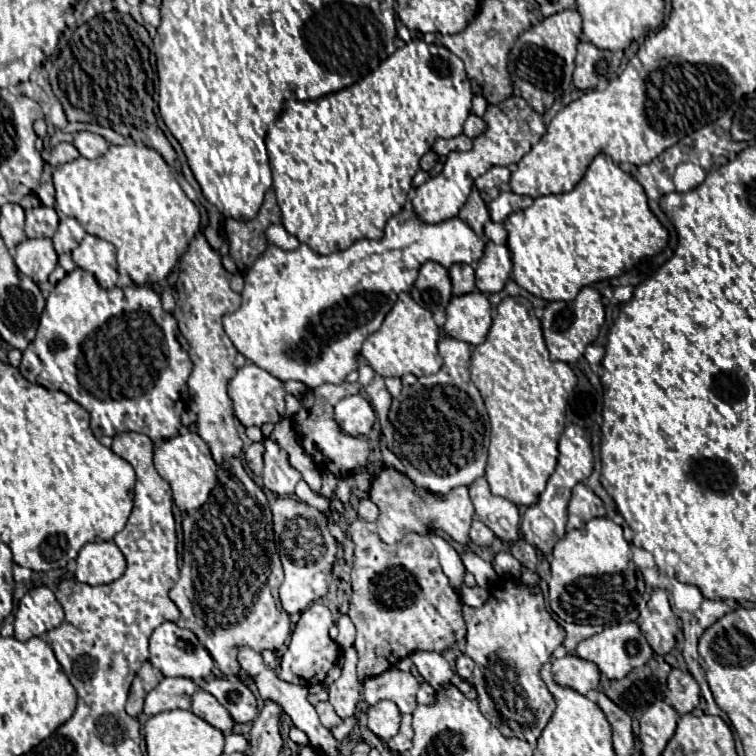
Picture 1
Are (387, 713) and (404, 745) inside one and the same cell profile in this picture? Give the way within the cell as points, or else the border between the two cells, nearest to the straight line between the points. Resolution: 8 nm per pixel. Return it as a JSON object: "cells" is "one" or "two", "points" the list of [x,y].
{"cells":"two","points":[[386,742],[387,740],[390,740],[392,737],[395,737],[398,734],[399,726],[401,723],[401,714]]}

